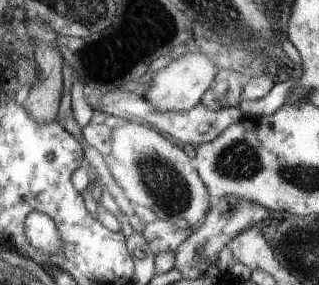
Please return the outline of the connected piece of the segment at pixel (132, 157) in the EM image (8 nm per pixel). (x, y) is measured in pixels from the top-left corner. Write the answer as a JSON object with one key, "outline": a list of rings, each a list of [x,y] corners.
{"outline":[[[131,120],[126,125],[112,128],[109,137],[113,158],[110,174],[130,204],[143,206],[157,218],[172,224],[183,220],[192,226],[198,221],[206,221],[212,209],[212,198],[198,174],[194,159],[190,159],[186,151],[155,128]]]}

